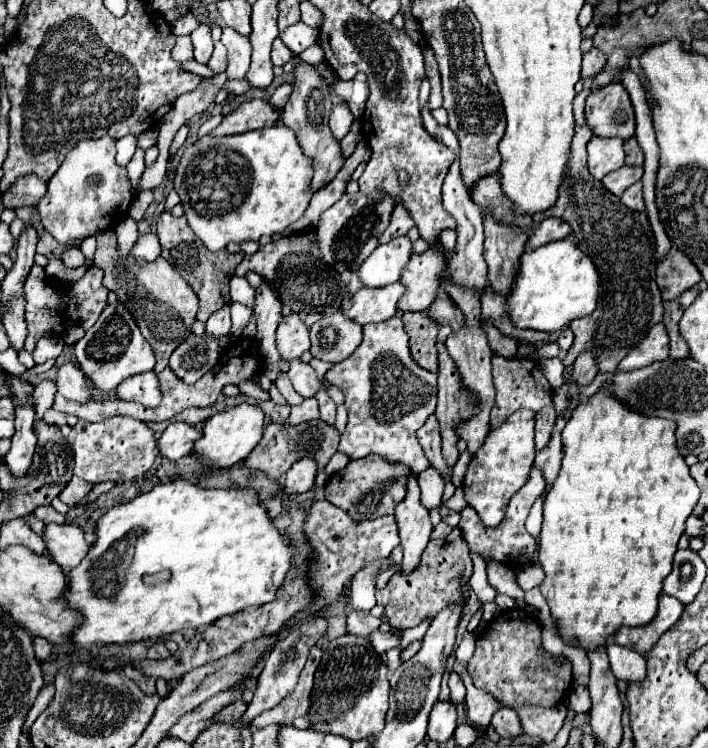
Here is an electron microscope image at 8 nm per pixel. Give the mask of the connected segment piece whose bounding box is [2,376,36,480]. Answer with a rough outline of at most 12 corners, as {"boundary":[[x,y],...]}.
{"boundary":[[8,376],[16,396],[16,434],[2,456],[14,480],[26,476],[34,448],[34,408],[28,382]]}

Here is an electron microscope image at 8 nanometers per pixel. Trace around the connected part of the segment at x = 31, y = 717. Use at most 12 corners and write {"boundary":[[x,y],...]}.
{"boundary":[[44,686],[32,710],[28,712],[24,732],[30,730],[34,720],[54,696],[54,686]]}

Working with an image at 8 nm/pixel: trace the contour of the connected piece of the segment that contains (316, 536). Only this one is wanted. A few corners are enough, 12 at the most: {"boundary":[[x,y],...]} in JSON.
{"boundary":[[324,498],[304,532],[318,602],[332,602],[364,564],[400,543],[394,515],[354,524]]}

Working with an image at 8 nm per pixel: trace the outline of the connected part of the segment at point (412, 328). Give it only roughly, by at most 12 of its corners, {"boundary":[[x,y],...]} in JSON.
{"boundary":[[404,312],[410,352],[418,364],[438,372],[440,326],[426,312]]}

